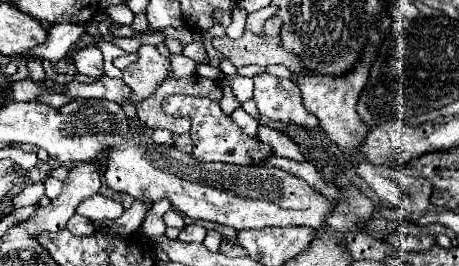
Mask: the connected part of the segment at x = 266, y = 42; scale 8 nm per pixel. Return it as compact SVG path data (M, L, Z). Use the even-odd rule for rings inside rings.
M272 16L272 20L264 22L262 34L244 30L242 38L238 38L238 40L230 40L226 36L216 36L212 40L212 46L218 52L222 52L224 56L228 56L234 66L282 64L296 76L306 74L306 68L302 66L302 58L298 54L282 48L280 30L282 30L282 20Z

